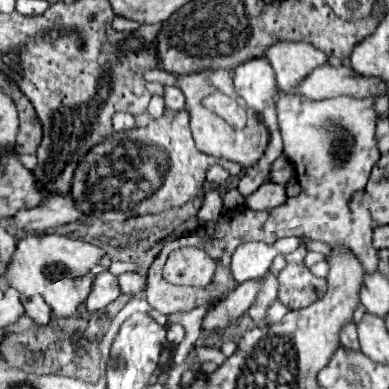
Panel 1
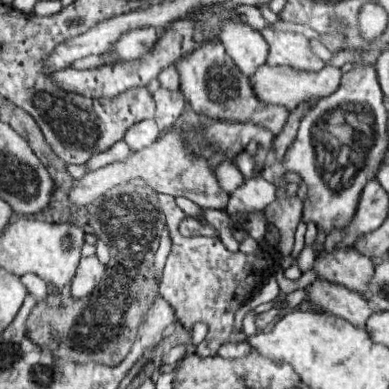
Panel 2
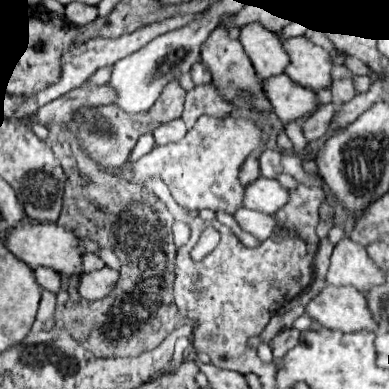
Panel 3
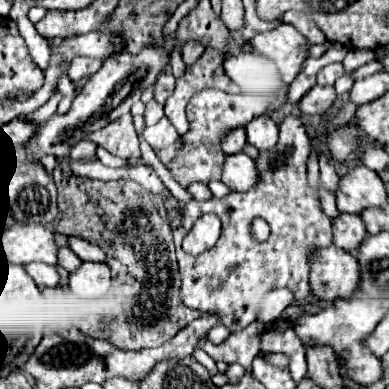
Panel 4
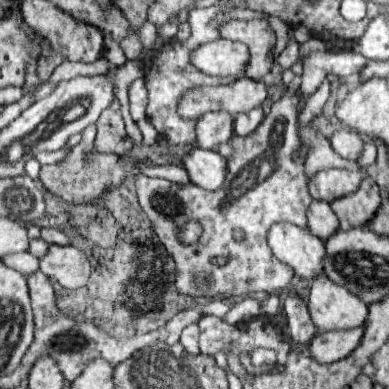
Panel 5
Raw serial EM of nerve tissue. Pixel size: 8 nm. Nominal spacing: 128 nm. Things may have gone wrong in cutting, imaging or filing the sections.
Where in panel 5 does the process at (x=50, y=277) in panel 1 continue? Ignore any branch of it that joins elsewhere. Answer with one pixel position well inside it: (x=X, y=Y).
(x=1, y=237)

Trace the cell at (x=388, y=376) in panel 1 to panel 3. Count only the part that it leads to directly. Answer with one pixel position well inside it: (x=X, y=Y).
(x=343, y=367)

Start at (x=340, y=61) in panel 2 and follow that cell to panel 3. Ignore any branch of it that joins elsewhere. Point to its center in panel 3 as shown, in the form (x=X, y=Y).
(x=343, y=90)

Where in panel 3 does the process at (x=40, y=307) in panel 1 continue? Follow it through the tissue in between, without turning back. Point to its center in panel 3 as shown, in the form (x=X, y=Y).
(x=50, y=281)

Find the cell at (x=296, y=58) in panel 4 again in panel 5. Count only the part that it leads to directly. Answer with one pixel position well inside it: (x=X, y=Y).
(x=260, y=37)

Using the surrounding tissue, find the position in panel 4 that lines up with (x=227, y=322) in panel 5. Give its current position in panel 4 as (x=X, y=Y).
(x=240, y=330)

